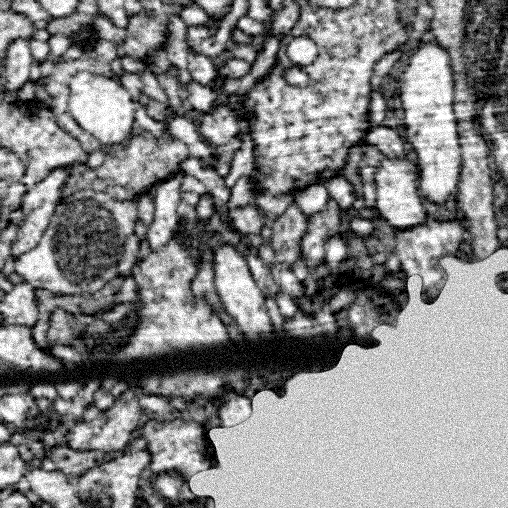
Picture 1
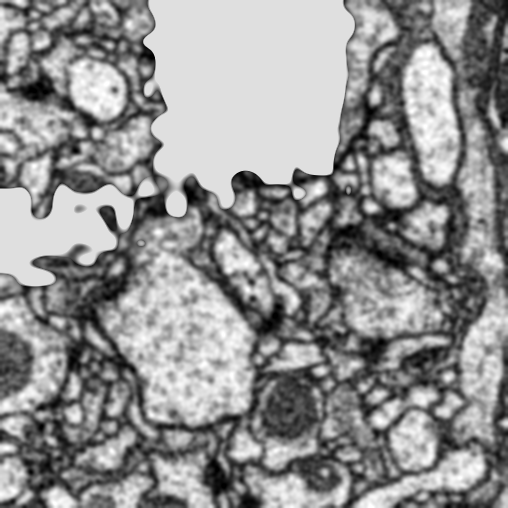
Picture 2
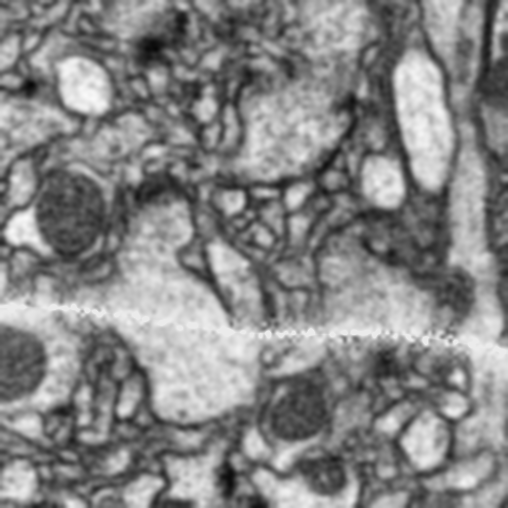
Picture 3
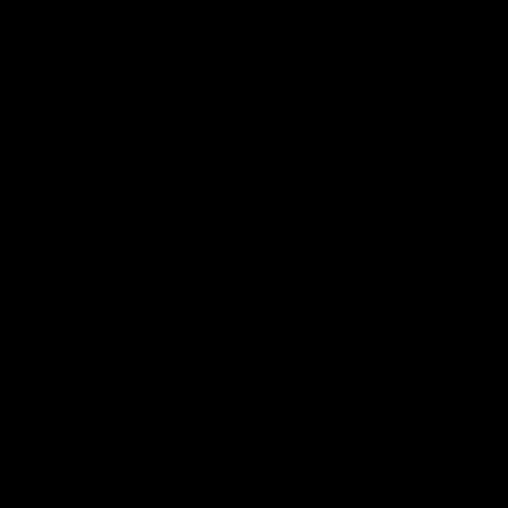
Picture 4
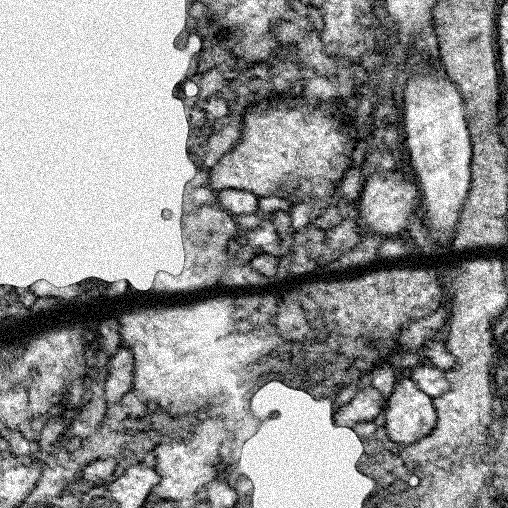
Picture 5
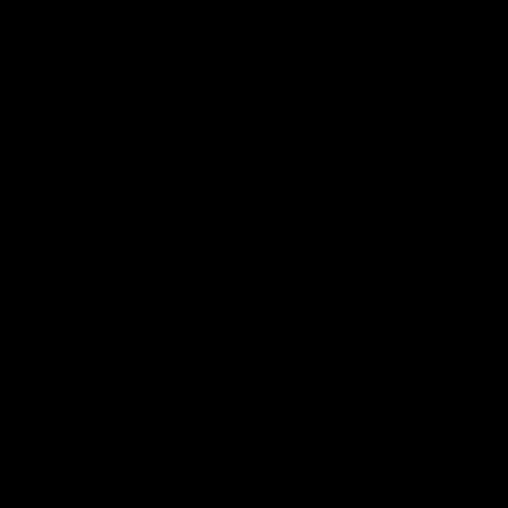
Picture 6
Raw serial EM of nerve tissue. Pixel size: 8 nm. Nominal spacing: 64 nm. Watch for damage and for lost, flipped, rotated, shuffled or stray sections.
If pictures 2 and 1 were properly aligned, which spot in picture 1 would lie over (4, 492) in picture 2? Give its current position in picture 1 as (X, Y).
(3, 483)

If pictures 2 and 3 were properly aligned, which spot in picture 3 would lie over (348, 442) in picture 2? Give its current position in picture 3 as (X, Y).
(359, 444)

